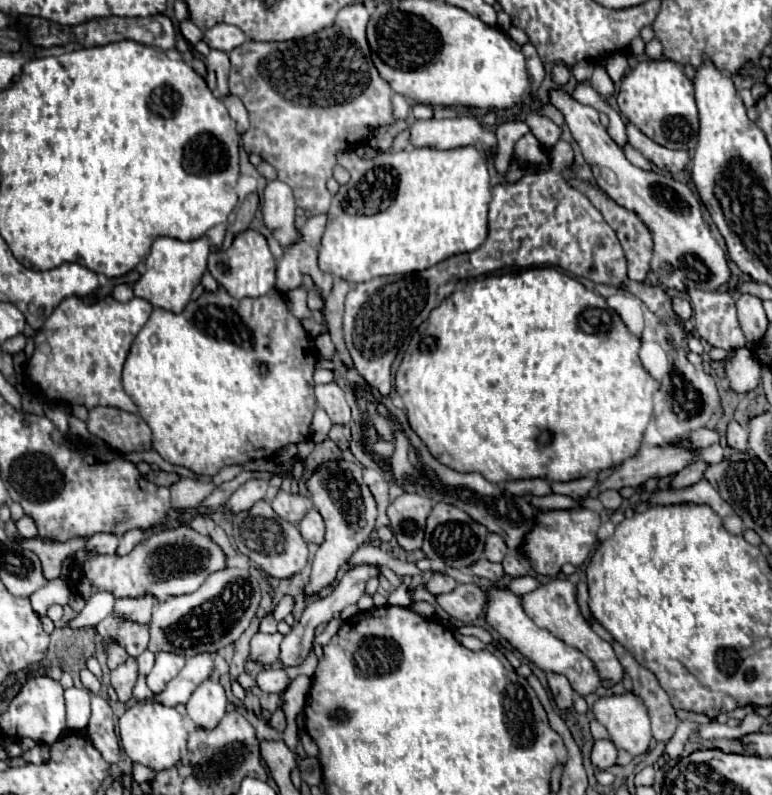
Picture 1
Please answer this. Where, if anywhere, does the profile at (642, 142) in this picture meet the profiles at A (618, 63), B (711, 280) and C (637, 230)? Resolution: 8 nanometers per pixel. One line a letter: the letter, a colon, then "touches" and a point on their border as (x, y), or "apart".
A: apart
B: touches (665, 172)
C: apart

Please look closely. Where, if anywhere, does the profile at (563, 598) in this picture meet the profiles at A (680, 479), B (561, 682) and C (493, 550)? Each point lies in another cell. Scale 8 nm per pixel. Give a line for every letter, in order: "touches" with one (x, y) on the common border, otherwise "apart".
A: apart
B: apart
C: apart

